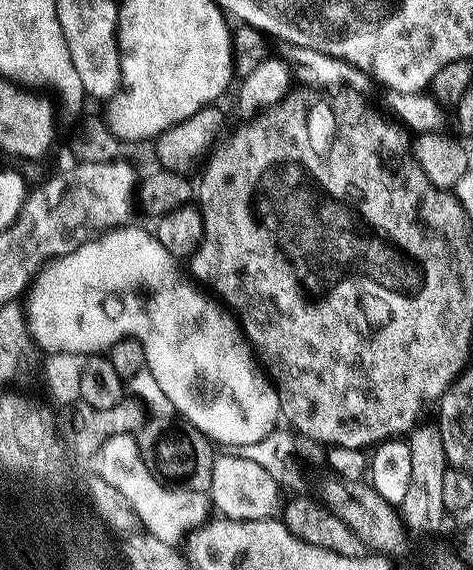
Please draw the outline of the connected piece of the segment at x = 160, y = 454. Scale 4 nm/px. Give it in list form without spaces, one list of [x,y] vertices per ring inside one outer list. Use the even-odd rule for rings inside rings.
[[[149,417],[138,431],[140,455],[159,482],[181,490],[211,491],[212,469],[217,455],[212,454],[213,443],[196,426],[179,417]]]

